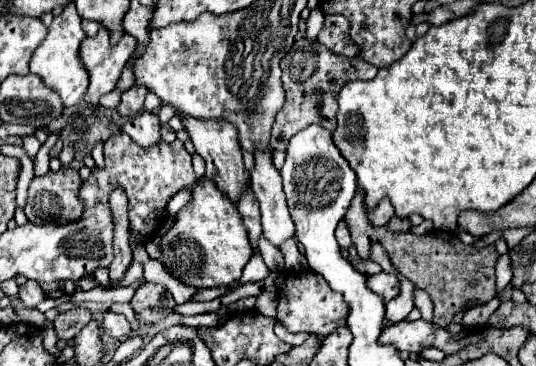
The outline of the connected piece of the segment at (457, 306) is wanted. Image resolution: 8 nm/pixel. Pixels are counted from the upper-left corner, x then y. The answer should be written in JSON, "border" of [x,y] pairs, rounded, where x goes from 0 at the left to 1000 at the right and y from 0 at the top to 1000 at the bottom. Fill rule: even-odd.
{"border":[[[670,514],[662,541],[655,546],[651,579],[644,585],[644,607],[651,617],[659,667],[666,678],[670,699],[688,705],[692,672],[711,667],[718,689],[729,705],[729,721],[744,749],[752,749],[763,770],[774,776],[774,787],[793,792],[812,836],[808,880],[815,891],[838,891],[845,863],[871,831],[909,831],[916,814],[927,809],[924,792],[924,716],[931,705],[924,672],[909,672],[901,683],[890,683],[882,672],[868,672],[849,639],[812,628],[812,639],[789,639],[778,645],[771,634],[748,639],[748,634],[726,634],[722,617],[696,617],[685,596],[685,563],[677,519]]]}

